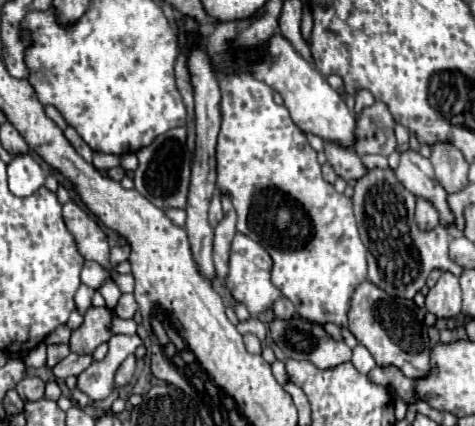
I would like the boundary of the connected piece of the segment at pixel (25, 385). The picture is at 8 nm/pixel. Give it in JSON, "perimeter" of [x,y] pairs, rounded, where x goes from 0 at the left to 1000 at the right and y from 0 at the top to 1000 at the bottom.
{"perimeter":[[[55,880],[38,908],[34,908],[38,927],[51,937],[51,941],[80,941],[93,932],[93,899],[88,890],[80,885],[67,885],[67,880]]]}

